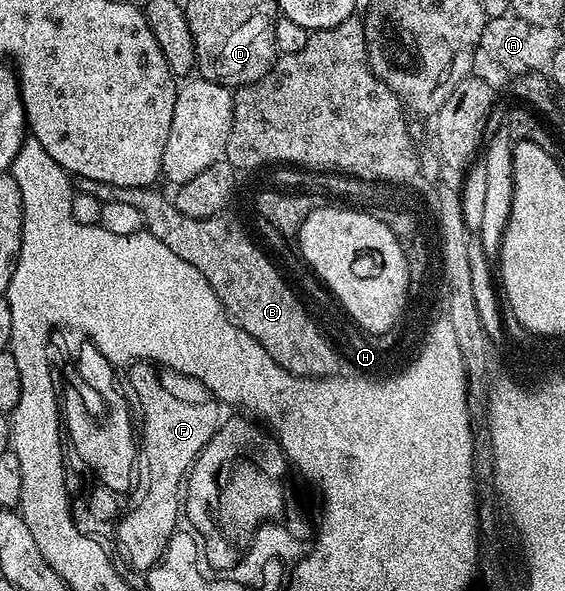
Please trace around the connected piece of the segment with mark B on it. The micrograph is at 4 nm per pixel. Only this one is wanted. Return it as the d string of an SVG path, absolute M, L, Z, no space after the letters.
M85 177L75 178L74 185L79 192L81 189L86 196L97 197L97 202L130 203L130 207L137 208L142 214L147 232L152 233L154 239L166 243L166 247L170 247L170 251L174 251L174 255L178 255L178 259L186 259L186 263L190 263L190 267L198 267L198 271L202 271L206 283L210 283L214 295L218 295L228 316L236 324L241 325L254 339L258 339L258 343L262 343L262 347L266 347L270 359L277 361L286 371L328 373L329 370L336 367L336 357L333 356L332 349L317 336L316 329L309 324L308 318L301 312L300 305L296 304L292 294L288 293L284 284L281 284L280 277L277 276L277 262L272 262L256 246L255 239L234 218L228 217L229 215L221 215L206 219L190 219L190 215L182 215L182 211L178 211L176 202L171 196L163 197L158 191L159 188L156 187L147 189L118 187L114 183L102 183Z

